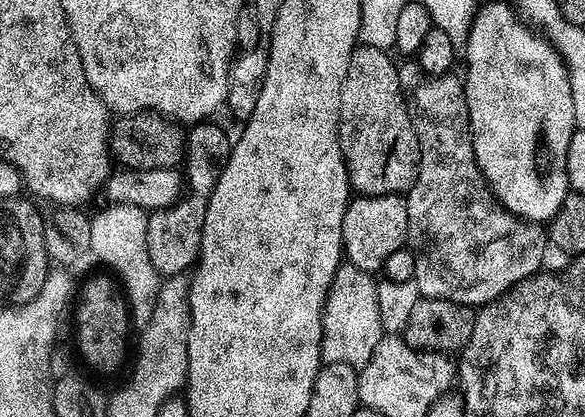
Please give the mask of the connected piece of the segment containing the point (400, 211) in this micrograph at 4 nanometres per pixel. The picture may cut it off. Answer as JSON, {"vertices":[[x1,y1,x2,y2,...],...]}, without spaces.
{"vertices":[[397,193,379,197,355,196,344,211,342,224,342,251,349,264,360,267,365,273,377,274,382,268,382,261,392,255,392,251,407,244,408,207,405,196]]}

